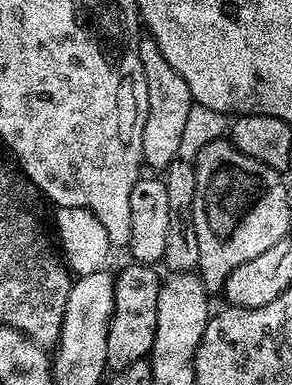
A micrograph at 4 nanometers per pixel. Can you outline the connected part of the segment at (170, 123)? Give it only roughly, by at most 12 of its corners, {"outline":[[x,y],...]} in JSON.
{"outline":[[141,37],[146,76],[144,166],[180,158],[190,108],[186,80]]}

